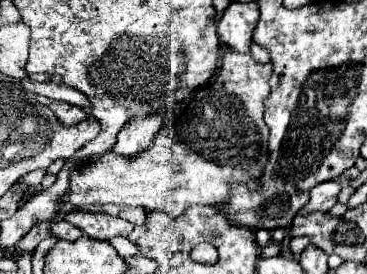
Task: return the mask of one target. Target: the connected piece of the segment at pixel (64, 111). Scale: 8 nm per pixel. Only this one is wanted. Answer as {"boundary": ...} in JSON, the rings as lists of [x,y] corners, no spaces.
{"boundary":[[[45,97],[41,99],[41,103],[49,105],[63,125],[77,125],[77,123],[89,119],[89,113],[85,109],[77,107],[77,105],[71,105],[71,103],[65,103],[65,101],[51,101],[51,99],[45,99]]]}

